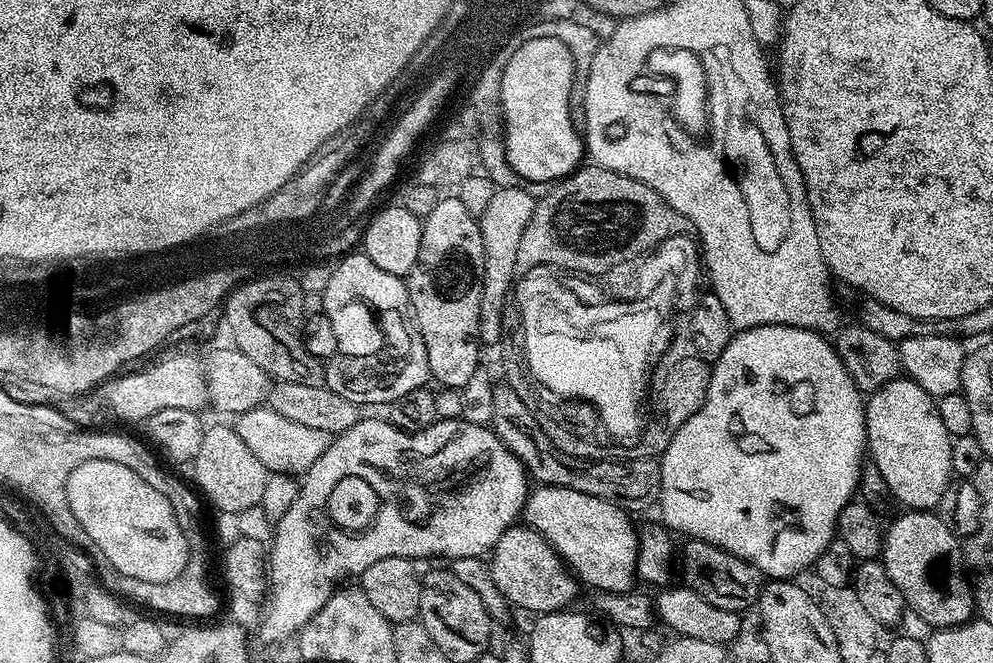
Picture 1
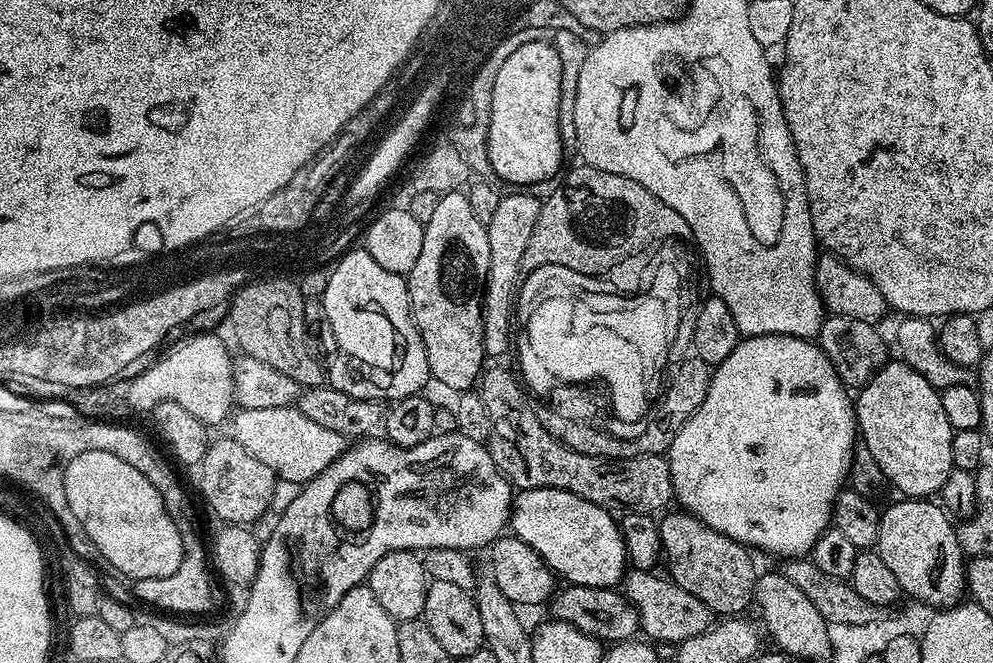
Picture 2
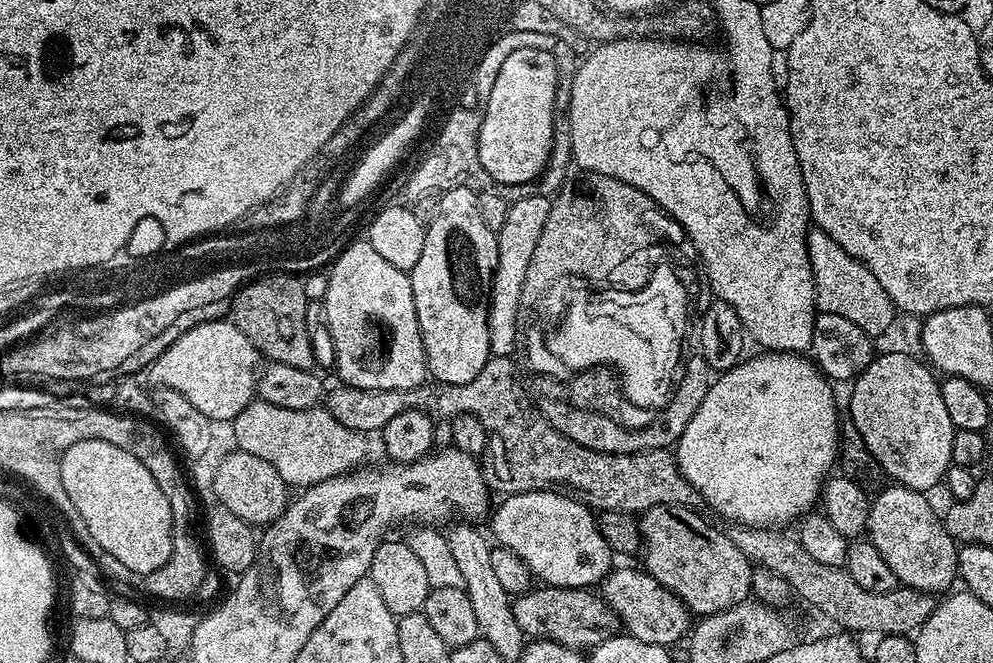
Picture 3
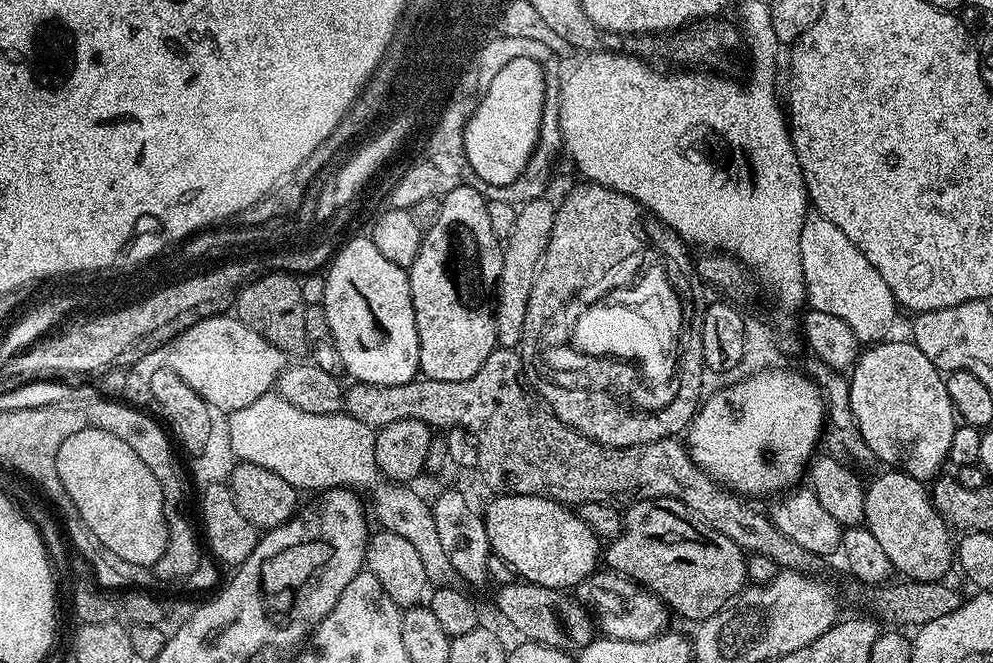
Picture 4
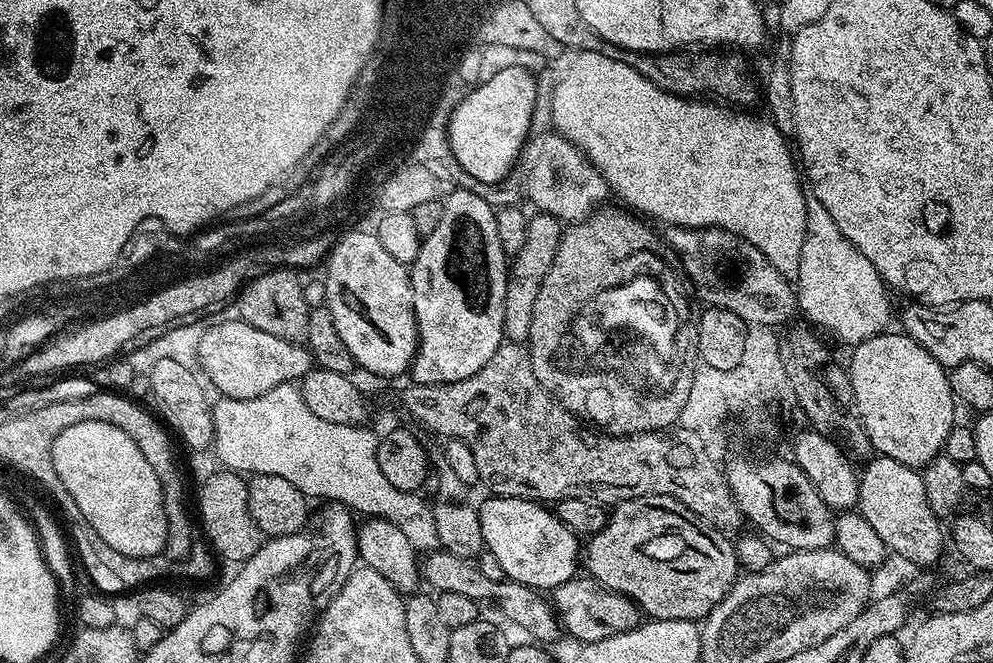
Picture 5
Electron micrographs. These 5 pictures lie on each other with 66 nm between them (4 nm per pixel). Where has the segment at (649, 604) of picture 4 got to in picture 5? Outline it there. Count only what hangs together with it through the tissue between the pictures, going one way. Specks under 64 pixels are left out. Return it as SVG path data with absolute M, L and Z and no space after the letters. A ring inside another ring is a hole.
M587 574L562 582L558 587L551 589L550 603L556 610L563 631L580 640L581 645L593 644L619 632L629 632L642 620L642 613L631 598L621 592L602 587Z

